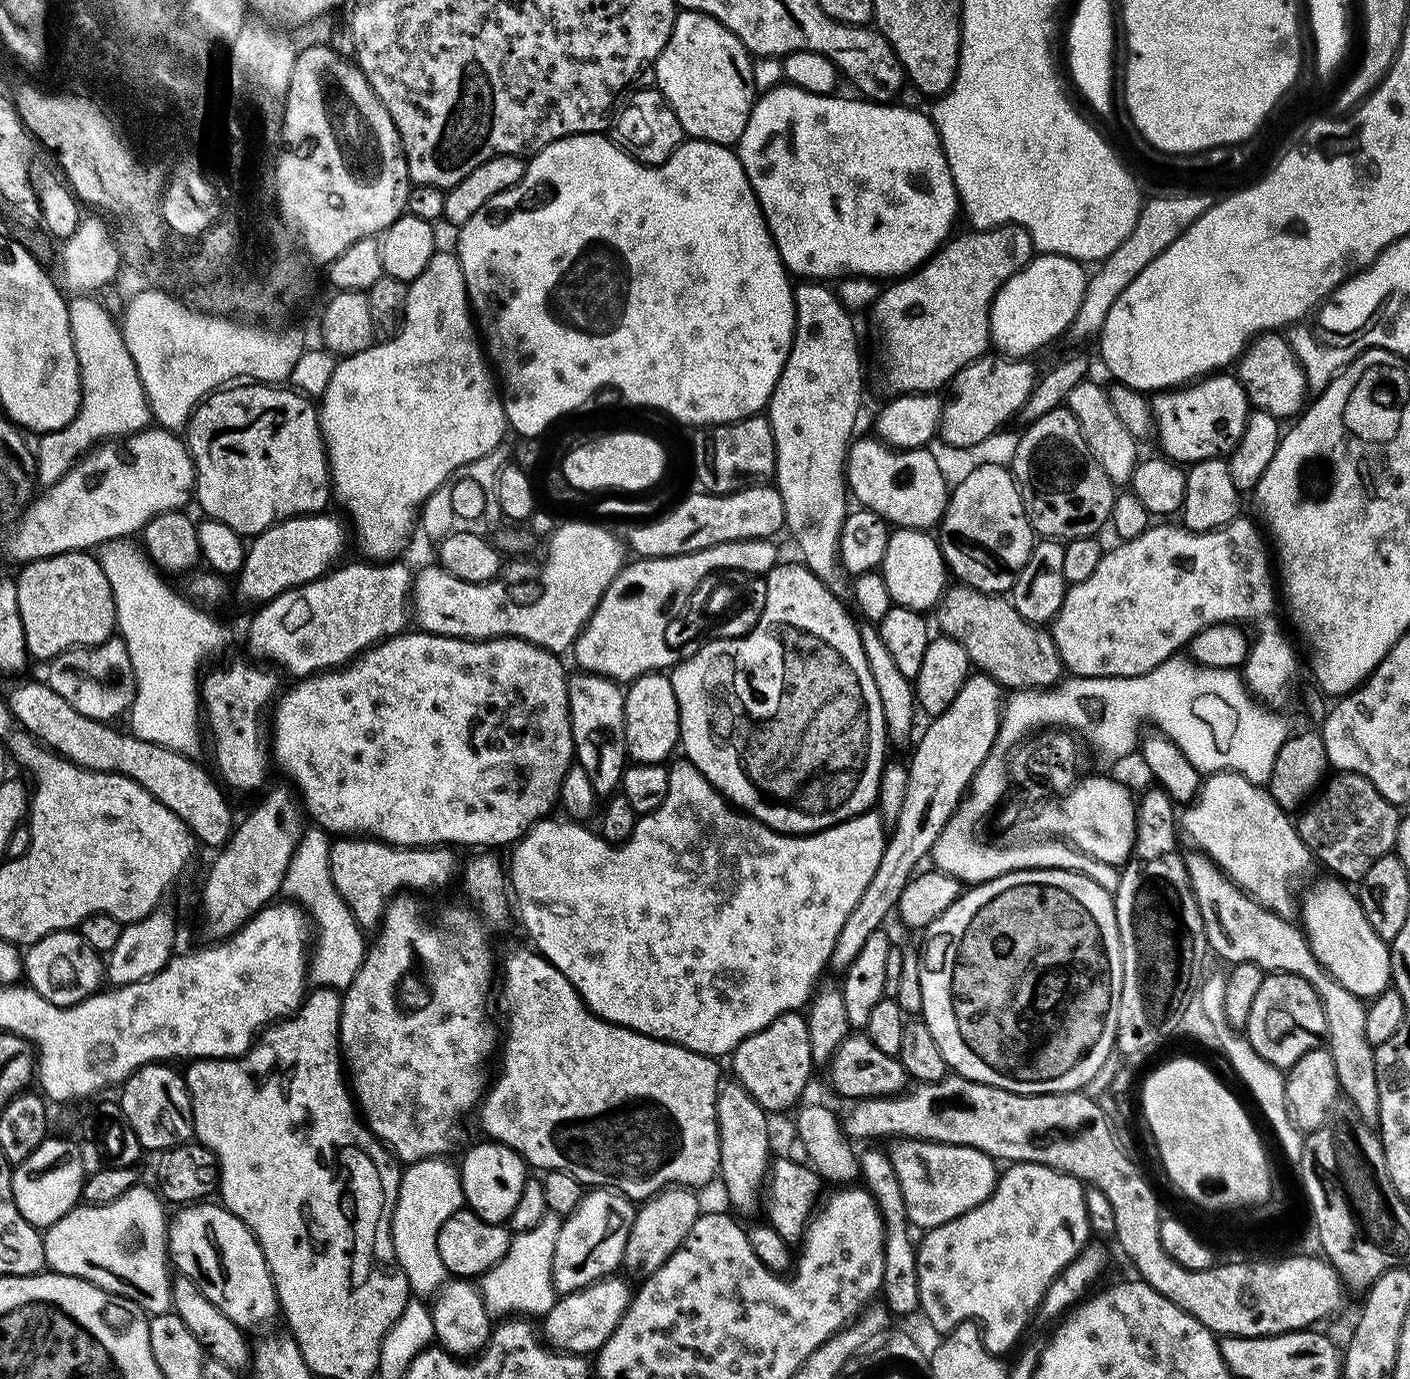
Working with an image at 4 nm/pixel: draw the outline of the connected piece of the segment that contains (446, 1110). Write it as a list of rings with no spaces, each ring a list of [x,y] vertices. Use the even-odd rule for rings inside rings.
[[[400,894],[397,895],[395,899],[389,903],[388,907],[384,909],[384,915],[378,925],[378,933],[380,932],[380,937],[377,938],[376,945],[374,945],[373,948],[371,945],[371,947],[367,949],[364,964],[358,970],[358,974],[354,978],[354,982],[350,982],[350,986],[343,989],[342,1018],[340,1019],[340,1051],[342,1053],[343,1063],[346,1065],[346,1076],[350,1081],[350,1091],[354,1097],[355,1103],[358,1105],[358,1111],[364,1123],[368,1125],[368,1129],[370,1129],[371,1132],[384,1143],[389,1152],[396,1157],[397,1161],[403,1162],[405,1165],[413,1164],[419,1160],[429,1160],[431,1156],[443,1157],[445,1154],[448,1154],[448,1151],[450,1151],[452,1147],[455,1146],[456,1139],[460,1136],[460,1124],[456,1121],[456,1119],[458,1119],[463,1112],[470,1111],[471,1108],[473,1111],[473,1109],[479,1105],[480,1101],[484,1099],[485,1091],[490,1084],[490,1072],[488,1076],[488,1055],[490,1055],[492,1051],[495,1053],[498,1048],[498,1028],[496,1032],[495,1026],[488,1021],[488,991],[492,988],[492,948],[488,945],[488,940],[484,937],[483,930],[480,929],[479,918],[471,916],[468,912],[463,912],[460,908],[448,908],[441,914],[440,917],[437,918],[436,921],[433,922],[433,924],[431,924],[431,922],[424,917],[423,910],[416,905],[416,900],[417,897],[415,895]]]

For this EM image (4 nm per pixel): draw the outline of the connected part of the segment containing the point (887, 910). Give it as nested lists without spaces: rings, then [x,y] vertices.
[[[972,674],[962,690],[958,690],[958,698],[954,698],[946,711],[935,717],[929,723],[932,725],[921,734],[920,741],[912,752],[912,760],[907,761],[908,785],[906,798],[902,802],[902,814],[898,814],[898,822],[890,830],[884,845],[882,862],[878,862],[878,870],[874,870],[870,886],[866,886],[862,898],[858,898],[858,906],[850,910],[850,918],[846,918],[842,931],[834,942],[830,961],[833,969],[836,967],[846,970],[850,962],[858,958],[866,938],[881,931],[885,927],[884,919],[893,915],[898,898],[902,898],[902,890],[906,890],[908,881],[923,865],[920,863],[931,853],[942,830],[969,791],[972,779],[976,777],[982,762],[986,762],[986,758],[992,753],[1000,729],[1001,711],[1000,685],[989,676]]]

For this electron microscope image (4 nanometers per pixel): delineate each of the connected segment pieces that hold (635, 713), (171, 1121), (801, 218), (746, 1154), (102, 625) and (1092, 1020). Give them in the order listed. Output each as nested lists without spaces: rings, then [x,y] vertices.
[[[657,670],[631,681],[624,694],[626,746],[628,755],[638,764],[664,764],[680,742],[680,700],[671,675]]]
[[[157,1062],[154,1064],[146,1064],[142,1068],[137,1068],[127,1080],[124,1081],[122,1087],[119,1089],[120,1092],[120,1108],[119,1111],[122,1115],[130,1122],[130,1126],[134,1130],[134,1134],[138,1134],[138,1142],[145,1150],[154,1150],[153,1153],[159,1154],[164,1151],[165,1148],[177,1148],[180,1144],[187,1144],[193,1139],[194,1133],[192,1130],[192,1099],[188,1093],[188,1083],[184,1081],[183,1075],[178,1071],[175,1072],[175,1067],[169,1066],[164,1062]]]
[[[781,82],[757,95],[756,102],[752,105],[752,113],[746,122],[746,130],[742,130],[738,141],[740,161],[754,190],[756,201],[760,203],[764,220],[768,223],[768,233],[776,244],[780,261],[793,277],[800,276],[796,278],[803,278],[808,282],[832,282],[844,277],[903,277],[907,273],[915,272],[953,235],[956,212],[958,216],[962,208],[960,198],[956,195],[956,183],[944,157],[944,147],[940,145],[940,135],[936,133],[936,126],[931,119],[925,113],[923,116],[923,111],[903,107],[896,102],[873,102],[867,98],[847,100],[840,95],[810,94],[787,82]]]
[[[735,1082],[721,1083],[716,1099],[716,1121],[720,1135],[719,1179],[724,1179],[728,1200],[740,1212],[752,1212],[762,1204],[762,1189],[770,1171],[773,1152],[767,1134],[766,1122],[769,1113],[764,1111],[754,1098],[750,1098],[742,1085]]]
[[[91,551],[64,552],[54,557],[44,557],[25,563],[19,570],[20,576],[15,577],[16,593],[29,657],[36,659],[37,656],[48,662],[53,656],[60,656],[74,648],[95,648],[97,644],[104,643],[111,633],[108,631],[113,631],[116,623],[114,594],[99,559]]]
[[[1031,868],[1025,872],[1011,872],[1002,874],[993,880],[987,880],[985,884],[971,885],[967,890],[961,891],[960,896],[950,907],[938,917],[929,928],[923,929],[924,948],[920,955],[920,974],[922,978],[922,1021],[929,1028],[930,1034],[934,1034],[934,1042],[938,1042],[938,1050],[942,1050],[942,1058],[947,1062],[949,1069],[955,1075],[965,1076],[968,1080],[982,1082],[990,1086],[998,1086],[1002,1090],[1010,1090],[1018,1094],[1050,1094],[1051,1092],[1075,1092],[1083,1089],[1102,1070],[1102,1066],[1113,1055],[1116,1046],[1116,1031],[1118,1030],[1118,1002],[1122,1002],[1122,946],[1118,934],[1118,922],[1116,921],[1116,901],[1113,893],[1102,890],[1098,882],[1090,877],[1083,876],[1081,872],[1070,870],[1058,870],[1057,868]]]

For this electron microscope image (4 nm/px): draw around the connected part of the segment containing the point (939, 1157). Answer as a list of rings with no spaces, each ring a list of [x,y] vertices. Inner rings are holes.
[[[897,1139],[892,1149],[887,1149],[887,1156],[893,1164],[894,1174],[905,1200],[905,1210],[909,1225],[920,1227],[920,1230],[937,1228],[962,1214],[966,1214],[974,1206],[986,1202],[996,1188],[998,1164],[982,1150],[974,1150],[970,1146],[957,1144],[935,1144],[932,1140]]]

